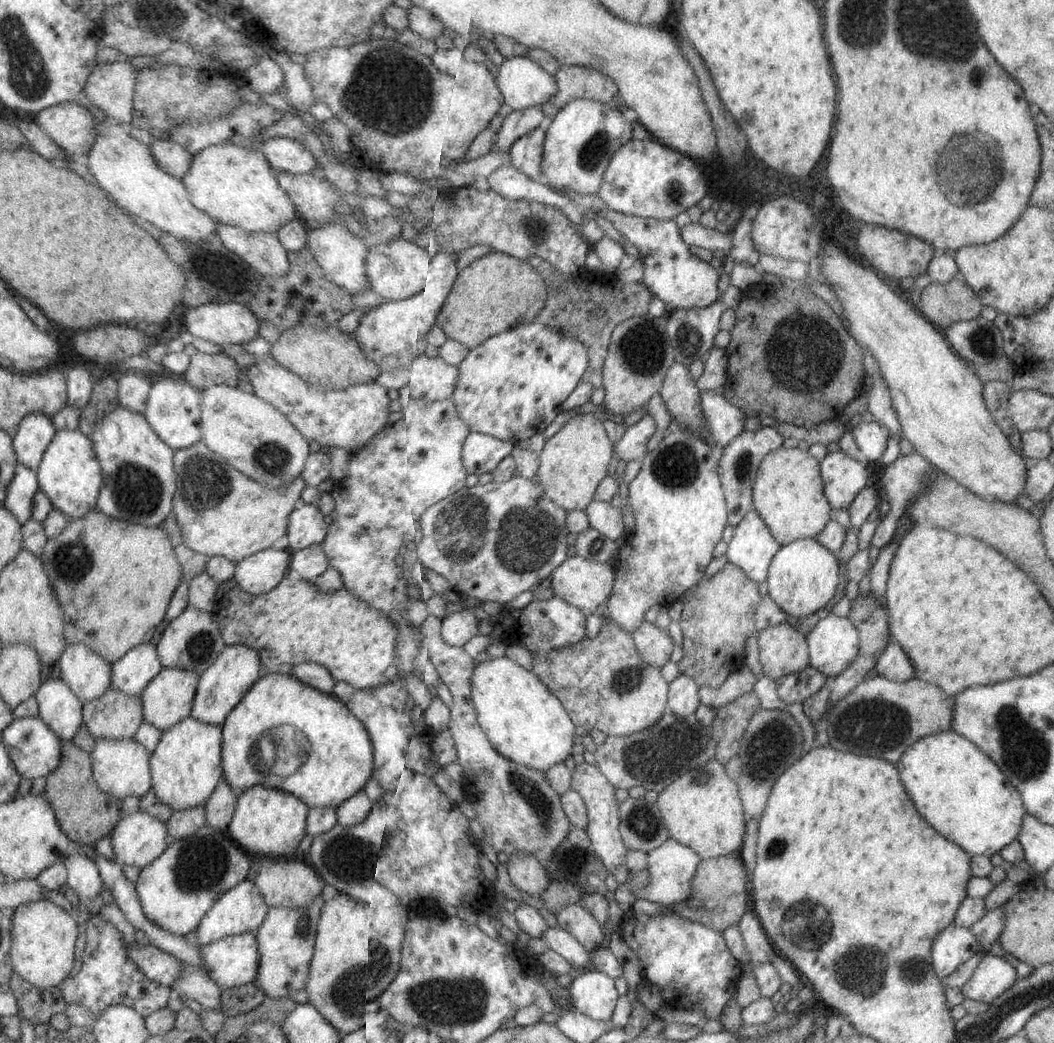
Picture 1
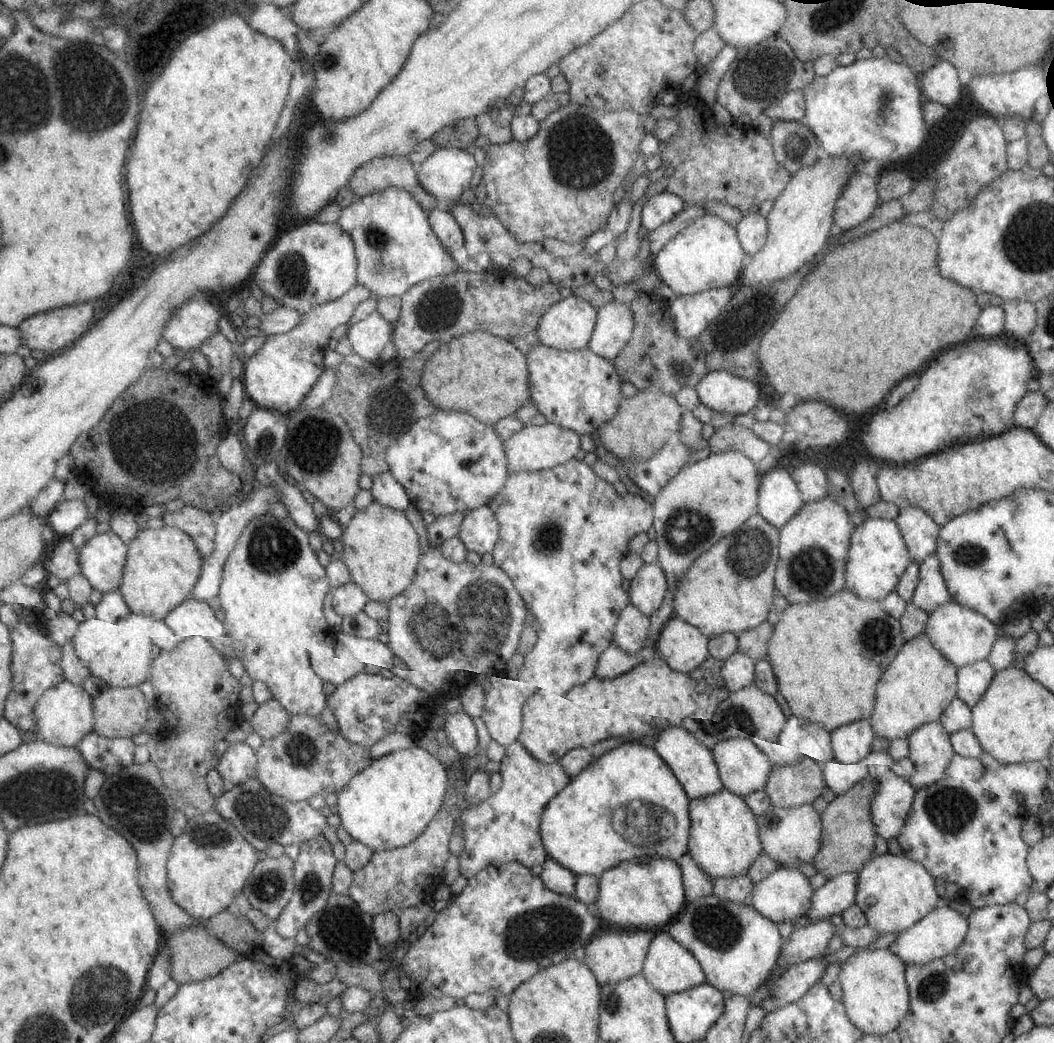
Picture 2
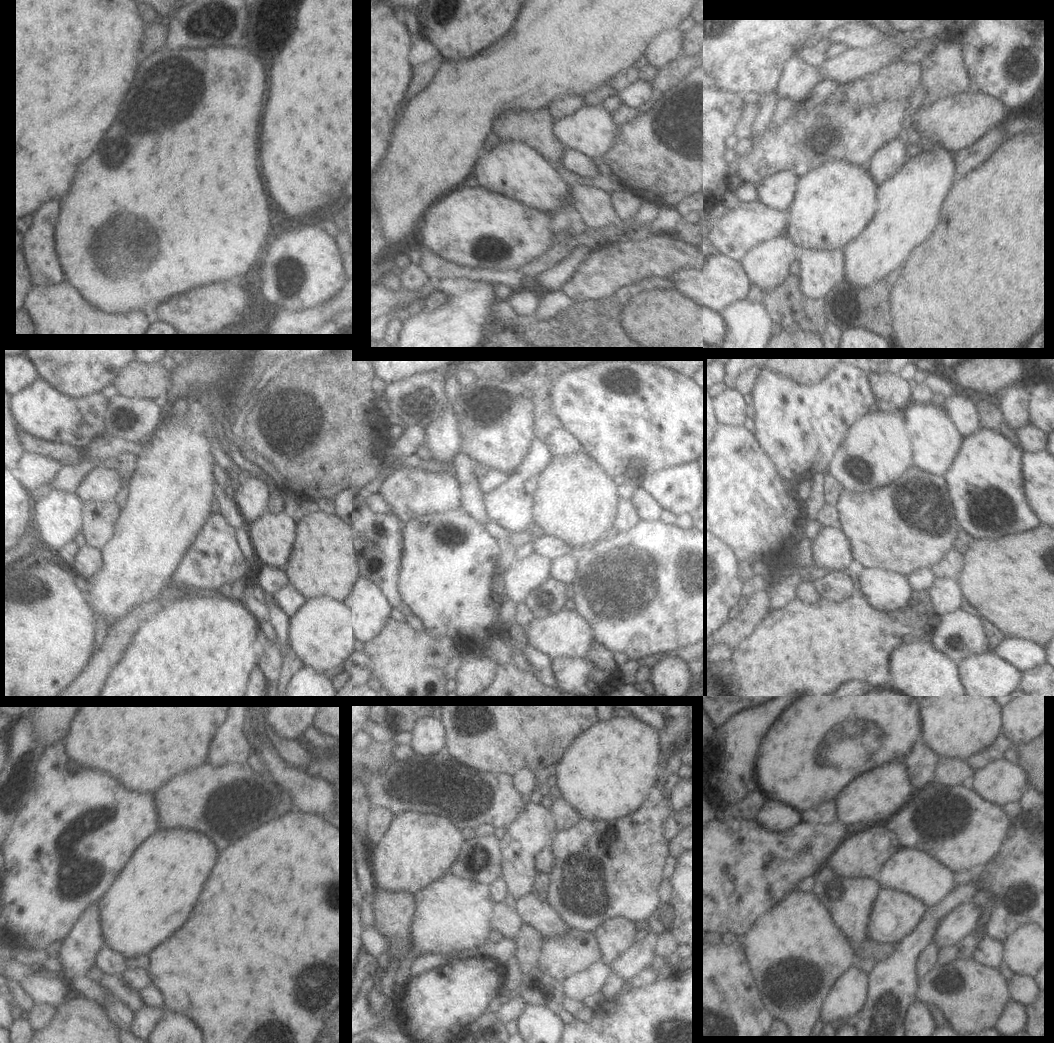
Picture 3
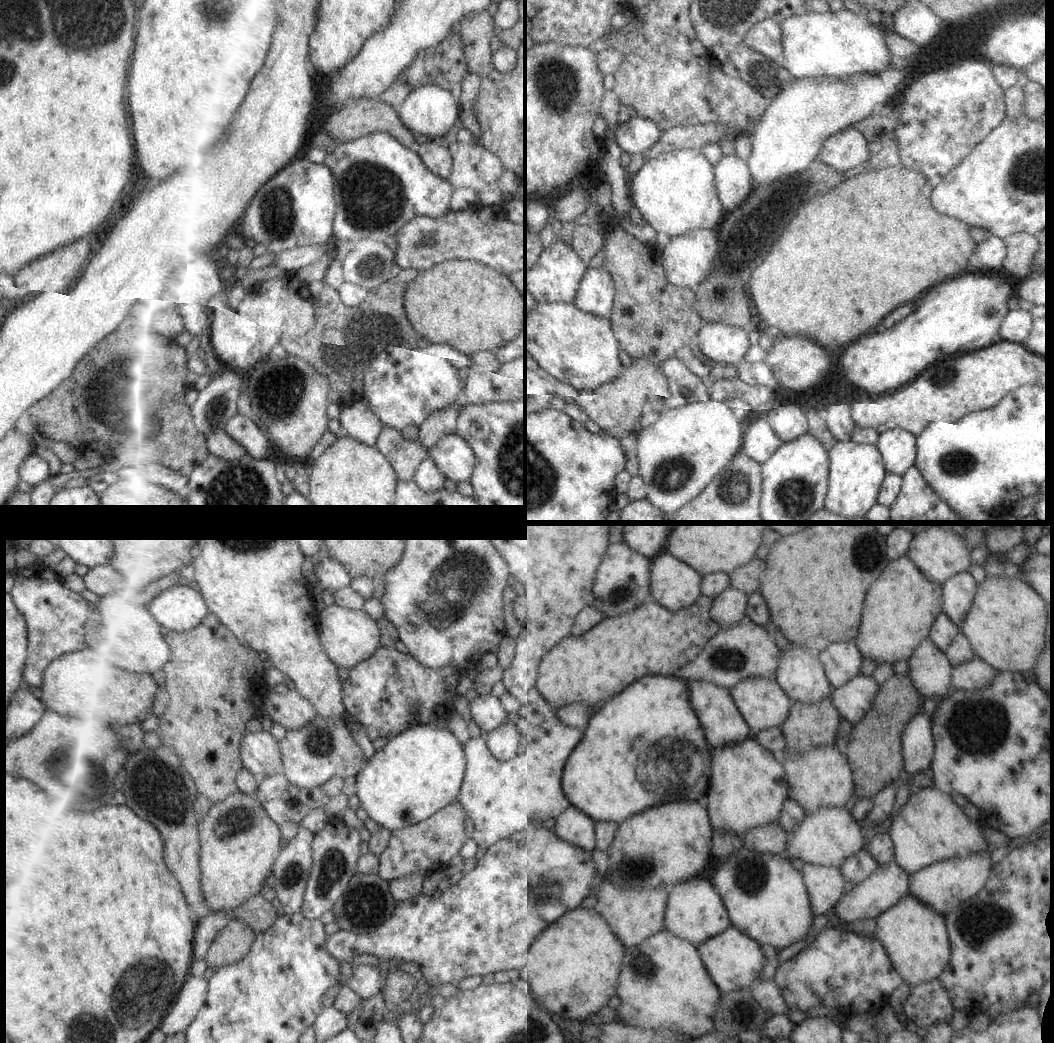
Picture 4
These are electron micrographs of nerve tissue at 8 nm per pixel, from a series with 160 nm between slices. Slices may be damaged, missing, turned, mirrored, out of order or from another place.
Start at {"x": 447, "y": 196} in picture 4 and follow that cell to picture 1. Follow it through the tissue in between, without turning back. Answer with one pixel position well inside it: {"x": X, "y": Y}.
{"x": 582, "y": 138}

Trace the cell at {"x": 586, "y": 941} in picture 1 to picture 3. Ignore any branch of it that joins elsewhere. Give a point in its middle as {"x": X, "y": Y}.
{"x": 563, "y": 956}

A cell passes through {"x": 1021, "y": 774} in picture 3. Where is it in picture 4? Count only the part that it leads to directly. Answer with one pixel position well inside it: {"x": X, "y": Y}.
{"x": 826, "y": 838}

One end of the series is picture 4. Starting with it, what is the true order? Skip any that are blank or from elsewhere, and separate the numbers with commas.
4, 2, 1, 3

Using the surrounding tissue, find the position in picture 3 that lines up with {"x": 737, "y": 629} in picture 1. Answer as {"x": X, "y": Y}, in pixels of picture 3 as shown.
{"x": 388, "y": 686}

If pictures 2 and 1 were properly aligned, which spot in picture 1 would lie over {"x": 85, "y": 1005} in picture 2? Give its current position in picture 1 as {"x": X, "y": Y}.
{"x": 819, "y": 938}

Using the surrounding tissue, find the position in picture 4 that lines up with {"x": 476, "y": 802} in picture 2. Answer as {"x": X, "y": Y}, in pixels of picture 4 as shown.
{"x": 501, "y": 772}

